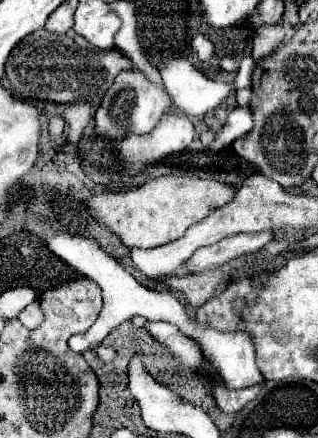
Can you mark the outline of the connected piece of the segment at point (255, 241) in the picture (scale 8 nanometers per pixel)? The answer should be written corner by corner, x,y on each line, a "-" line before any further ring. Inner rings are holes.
271,229
259,231
259,233
237,233
237,235
231,235
231,237
221,239
215,245
209,245
209,247
199,249
187,261
187,265
189,265
189,269
193,273
215,269
215,267
219,267
219,265
223,265
223,263
227,263
227,261
231,261
231,259
235,259
239,255
259,251
271,239
275,239
275,233

